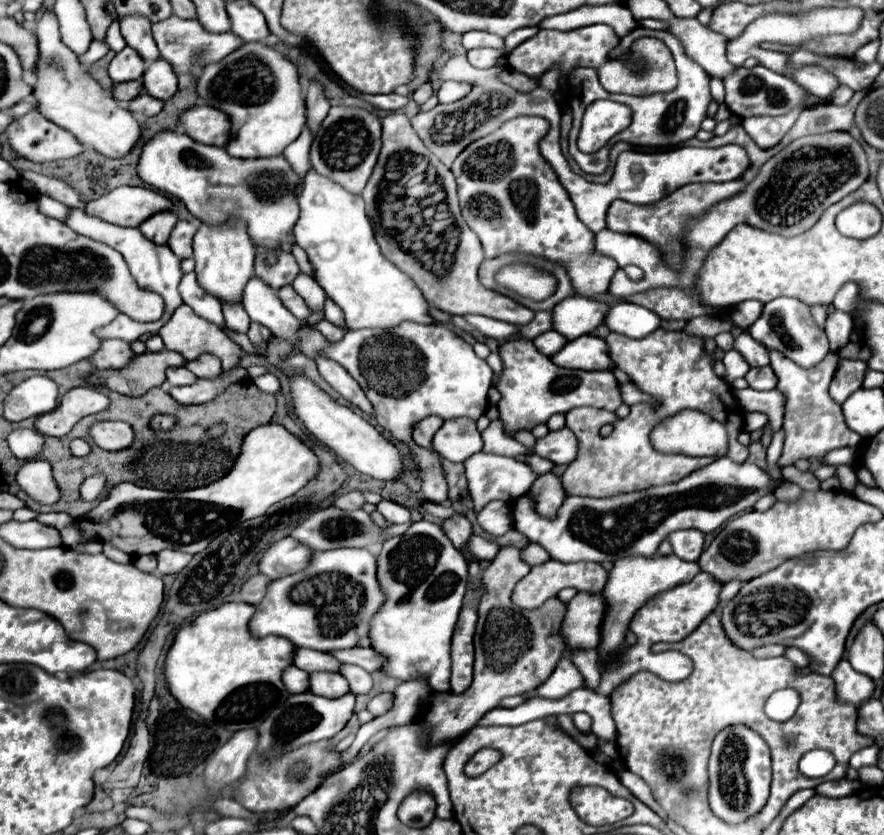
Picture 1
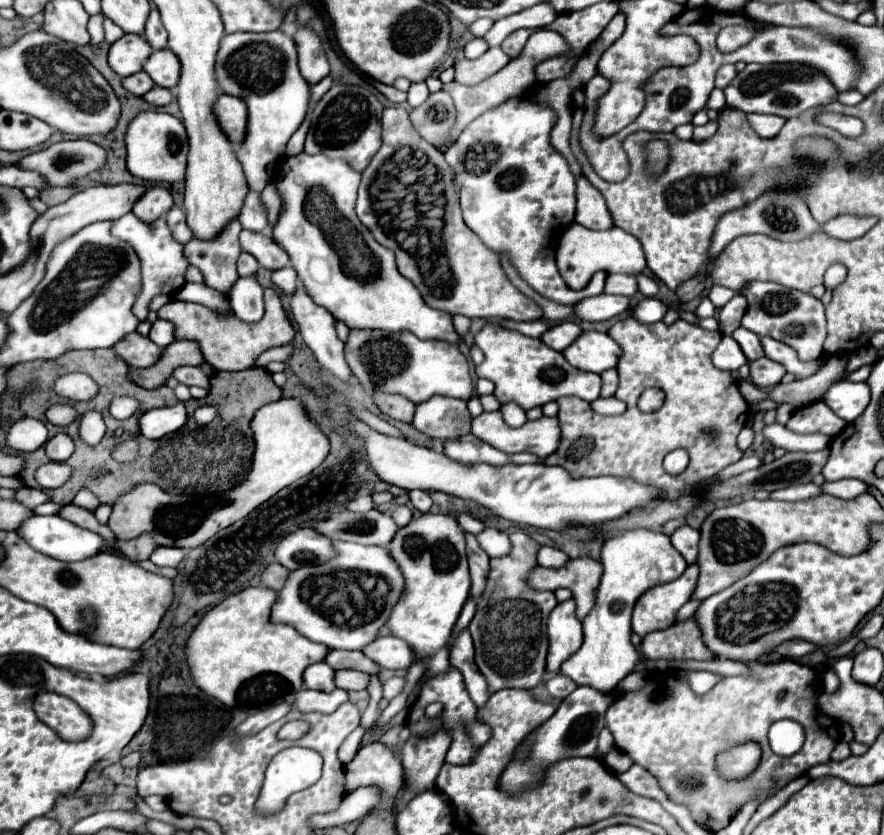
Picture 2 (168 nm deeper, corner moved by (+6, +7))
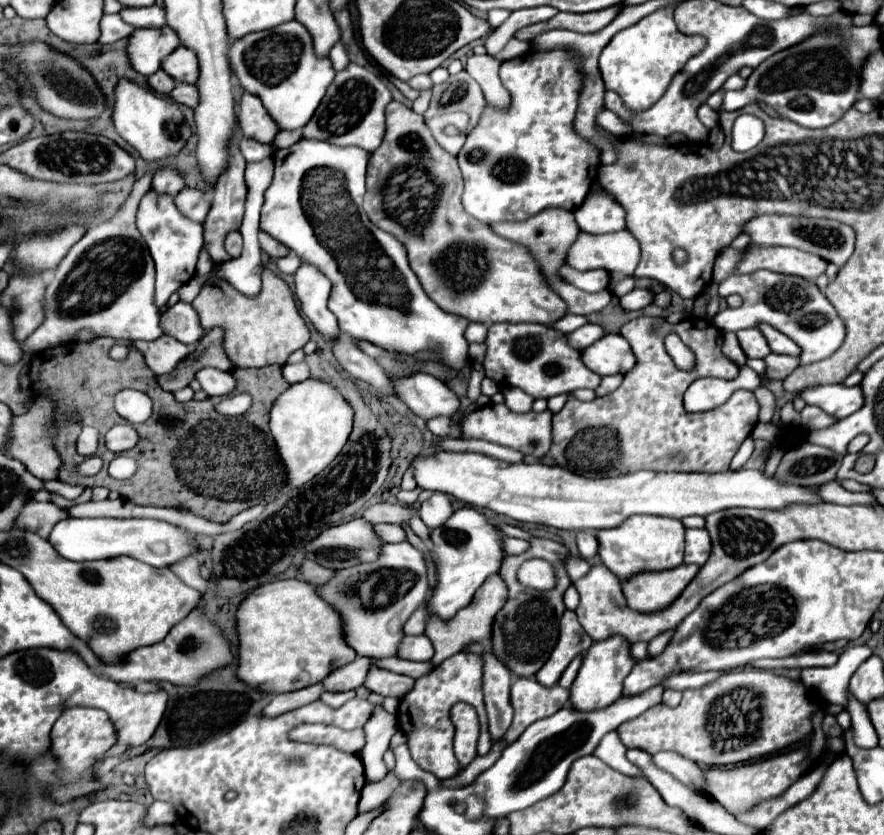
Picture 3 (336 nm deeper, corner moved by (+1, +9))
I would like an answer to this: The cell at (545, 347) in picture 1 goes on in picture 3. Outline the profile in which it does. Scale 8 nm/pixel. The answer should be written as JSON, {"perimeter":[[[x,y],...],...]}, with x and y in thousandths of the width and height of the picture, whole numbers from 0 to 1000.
{"perimeter":[[[663,387],[663,389],[654,392],[652,396],[643,399],[643,401],[640,401],[640,408],[643,408],[643,413],[645,413],[645,416],[649,416],[649,418],[656,418],[656,420],[658,420],[661,416],[670,413],[672,408],[676,408],[681,401],[683,401],[683,394],[681,394],[679,389]]]}

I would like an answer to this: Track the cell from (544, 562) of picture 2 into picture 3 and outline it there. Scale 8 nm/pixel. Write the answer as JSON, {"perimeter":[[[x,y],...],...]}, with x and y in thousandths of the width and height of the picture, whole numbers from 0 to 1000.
{"perimeter":[[[645,665],[645,667],[640,667],[638,679],[640,679],[640,684],[643,684],[645,693],[647,693],[647,696],[652,696],[652,693],[656,693],[658,689],[663,689],[663,686],[665,686],[667,674],[665,674],[663,669],[658,669],[658,667],[649,667],[649,665]]]}

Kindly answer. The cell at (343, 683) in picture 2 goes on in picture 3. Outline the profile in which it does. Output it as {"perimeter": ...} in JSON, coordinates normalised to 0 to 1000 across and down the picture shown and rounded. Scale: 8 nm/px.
{"perimeter":[[[419,799],[416,811],[412,813],[412,823],[430,830],[430,832],[441,832],[441,835],[457,835],[466,823],[468,823],[468,813],[459,811],[459,808],[450,808],[450,806],[441,806],[437,801],[428,801],[428,799]]]}

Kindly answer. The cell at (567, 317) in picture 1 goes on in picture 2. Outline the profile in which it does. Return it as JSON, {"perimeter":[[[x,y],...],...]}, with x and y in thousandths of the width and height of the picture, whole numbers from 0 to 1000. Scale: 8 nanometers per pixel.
{"perimeter":[[[675,353],[653,363],[650,377],[660,384],[684,384],[707,375],[714,368],[714,358],[705,353]]]}

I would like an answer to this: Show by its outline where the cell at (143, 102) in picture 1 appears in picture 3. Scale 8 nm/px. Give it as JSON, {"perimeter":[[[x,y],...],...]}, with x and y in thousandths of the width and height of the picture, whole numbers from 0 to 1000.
{"perimeter":[[[201,99],[201,102],[192,109],[192,116],[195,116],[199,123],[213,126],[213,128],[222,128],[222,123],[224,123],[224,109],[222,109],[222,102]]]}

